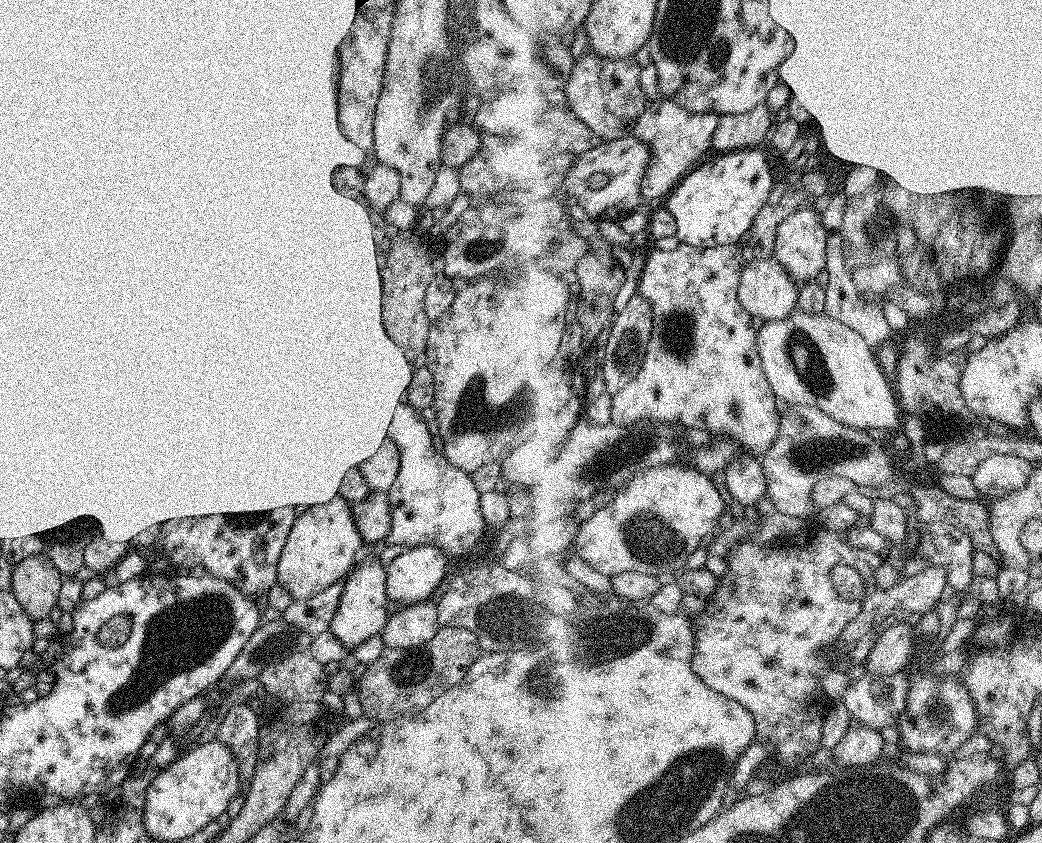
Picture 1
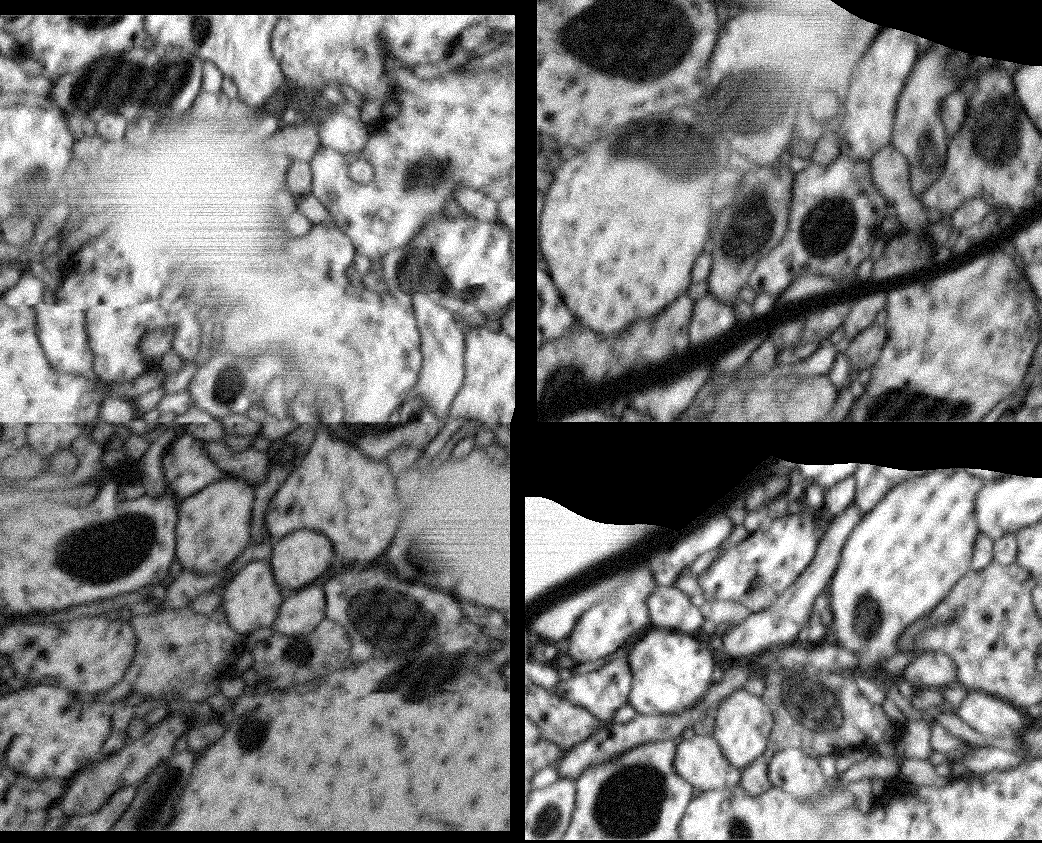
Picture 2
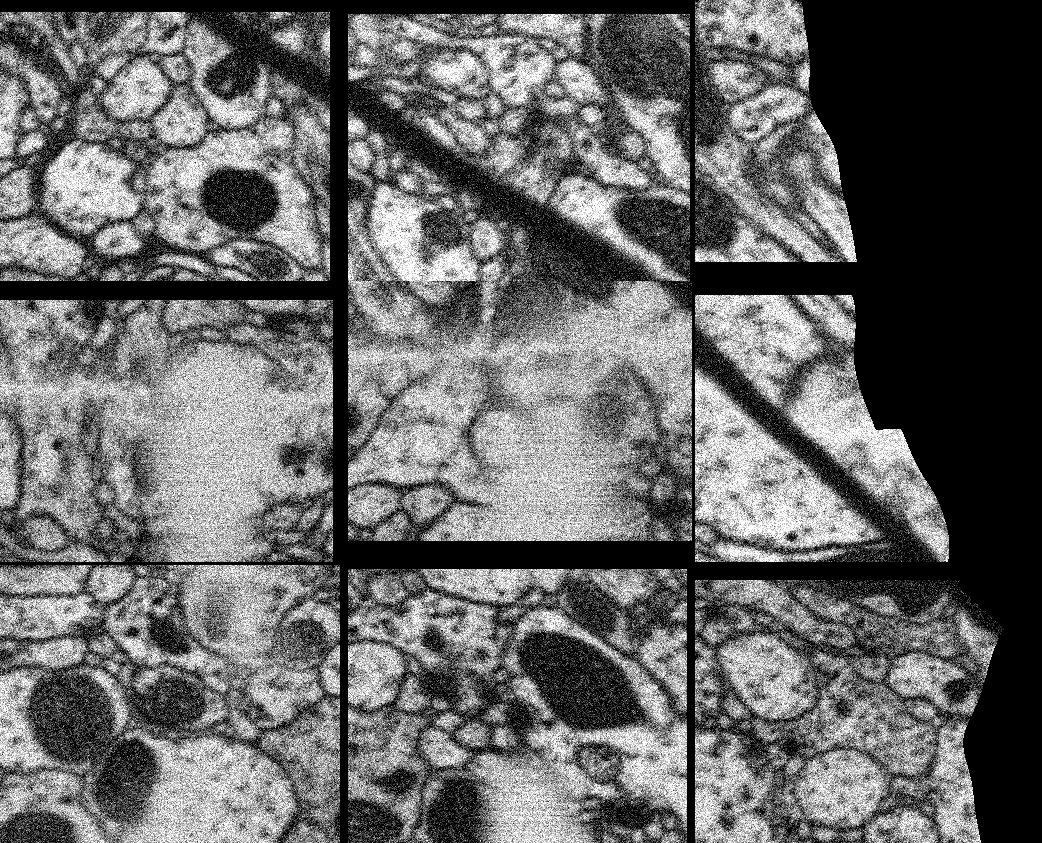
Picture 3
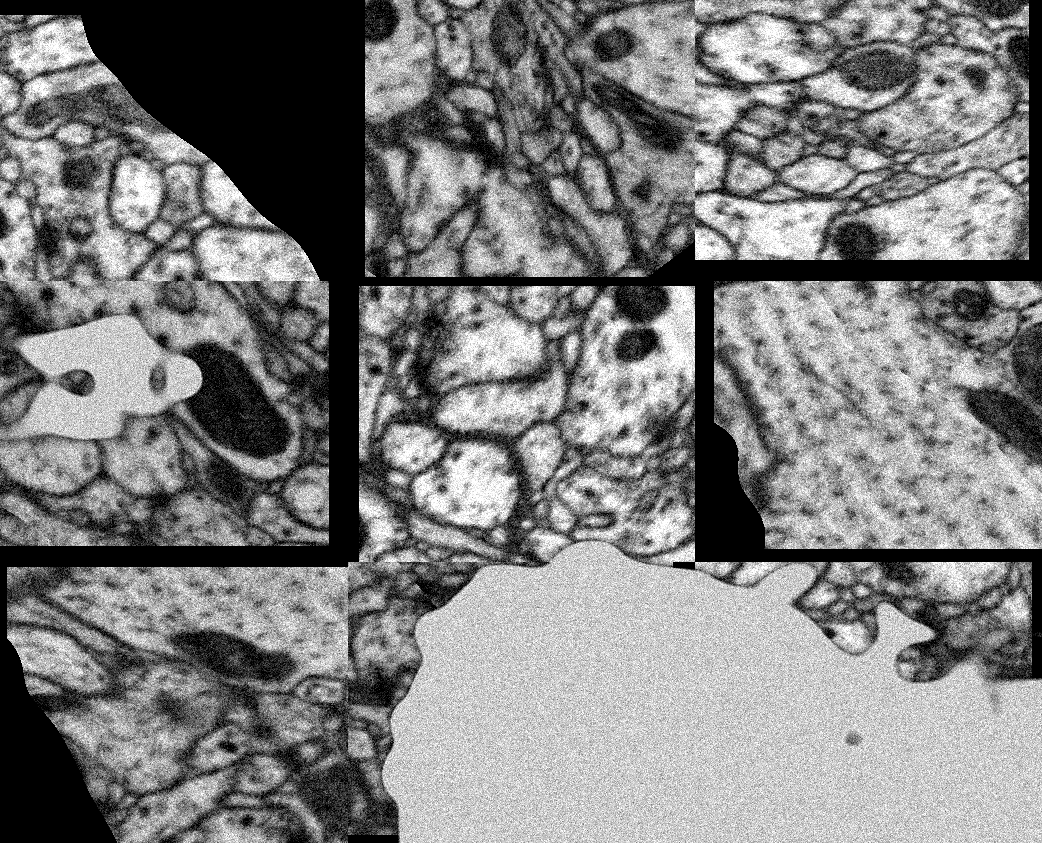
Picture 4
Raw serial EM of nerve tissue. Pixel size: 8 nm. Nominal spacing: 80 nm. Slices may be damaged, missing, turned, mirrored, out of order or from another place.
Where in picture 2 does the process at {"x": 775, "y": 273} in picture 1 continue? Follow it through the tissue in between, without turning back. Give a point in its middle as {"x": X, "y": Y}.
{"x": 701, "y": 761}

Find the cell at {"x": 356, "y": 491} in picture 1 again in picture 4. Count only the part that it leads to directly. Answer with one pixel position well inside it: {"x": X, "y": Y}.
{"x": 782, "y": 149}

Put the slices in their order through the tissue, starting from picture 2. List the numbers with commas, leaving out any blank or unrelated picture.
2, 4, 3, 1

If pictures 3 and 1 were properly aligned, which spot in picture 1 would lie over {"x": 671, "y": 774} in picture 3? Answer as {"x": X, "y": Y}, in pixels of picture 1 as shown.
{"x": 93, "y": 696}

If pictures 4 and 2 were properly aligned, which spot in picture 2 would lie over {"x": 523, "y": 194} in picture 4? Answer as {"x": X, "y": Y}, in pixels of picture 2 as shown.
{"x": 949, "y": 790}

